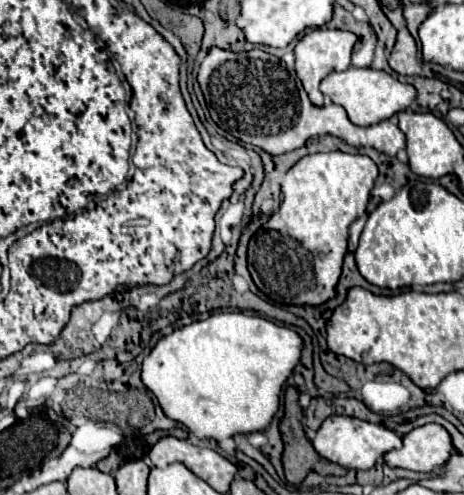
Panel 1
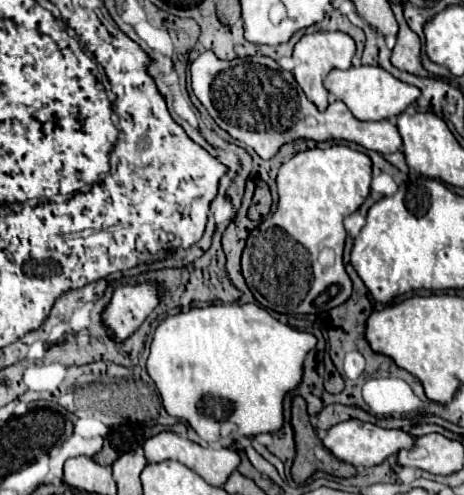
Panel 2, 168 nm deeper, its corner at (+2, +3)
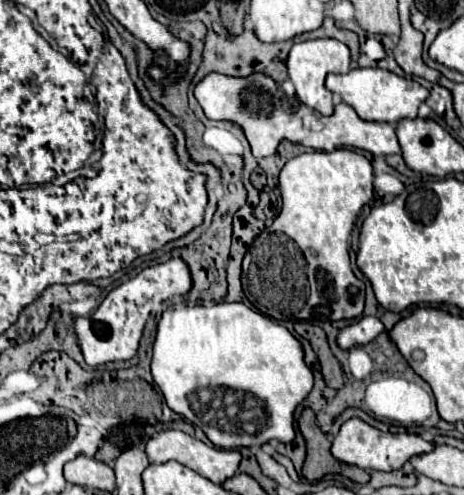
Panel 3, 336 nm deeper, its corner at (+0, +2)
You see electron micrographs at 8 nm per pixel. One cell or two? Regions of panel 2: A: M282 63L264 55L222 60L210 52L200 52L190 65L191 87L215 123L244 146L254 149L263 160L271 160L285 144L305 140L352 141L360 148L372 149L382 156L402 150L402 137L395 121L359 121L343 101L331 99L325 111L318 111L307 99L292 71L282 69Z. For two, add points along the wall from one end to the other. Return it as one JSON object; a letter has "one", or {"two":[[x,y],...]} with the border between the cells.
{"A":"one"}

